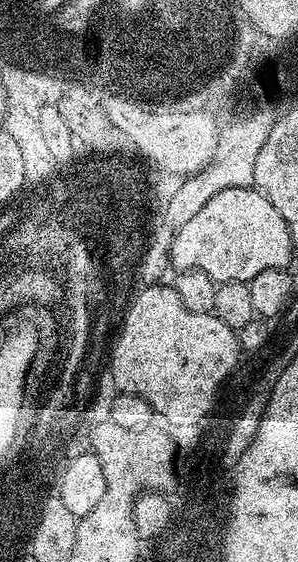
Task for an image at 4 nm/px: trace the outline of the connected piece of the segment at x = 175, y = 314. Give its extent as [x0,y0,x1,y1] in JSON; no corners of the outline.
[113,283,239,422]

